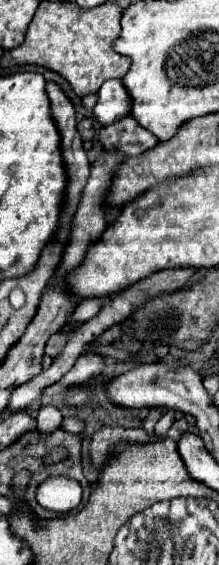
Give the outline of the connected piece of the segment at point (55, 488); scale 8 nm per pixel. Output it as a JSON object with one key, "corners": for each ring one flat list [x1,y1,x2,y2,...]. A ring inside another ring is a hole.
{"corners":[[51,476,37,486,37,502,55,512,71,512,81,502,81,486,73,478]]}

